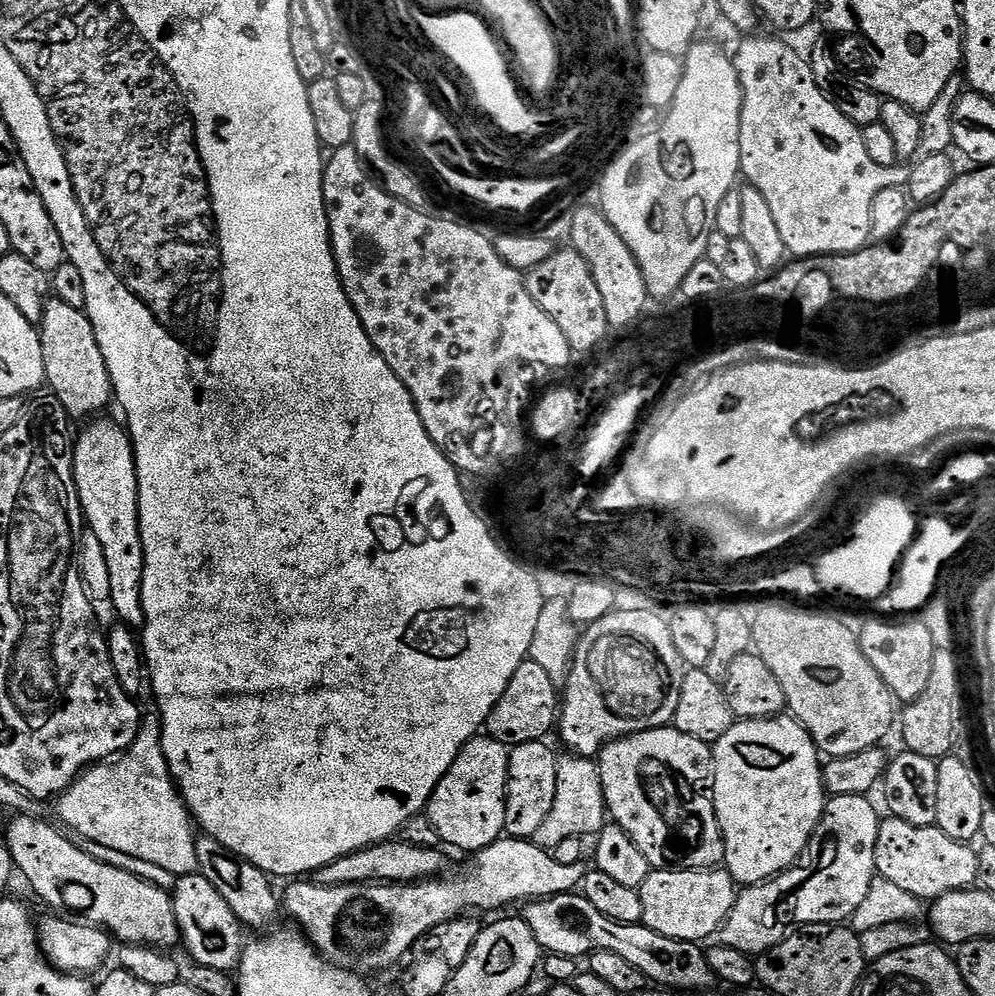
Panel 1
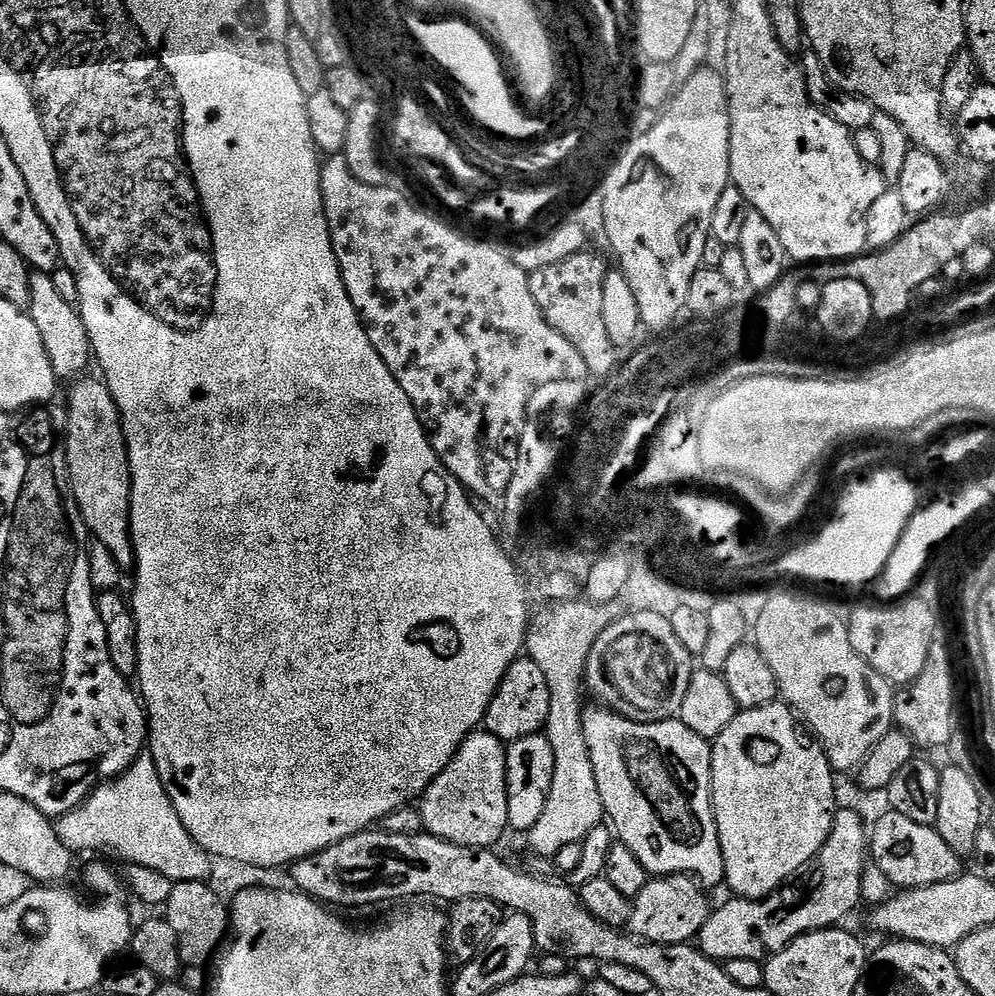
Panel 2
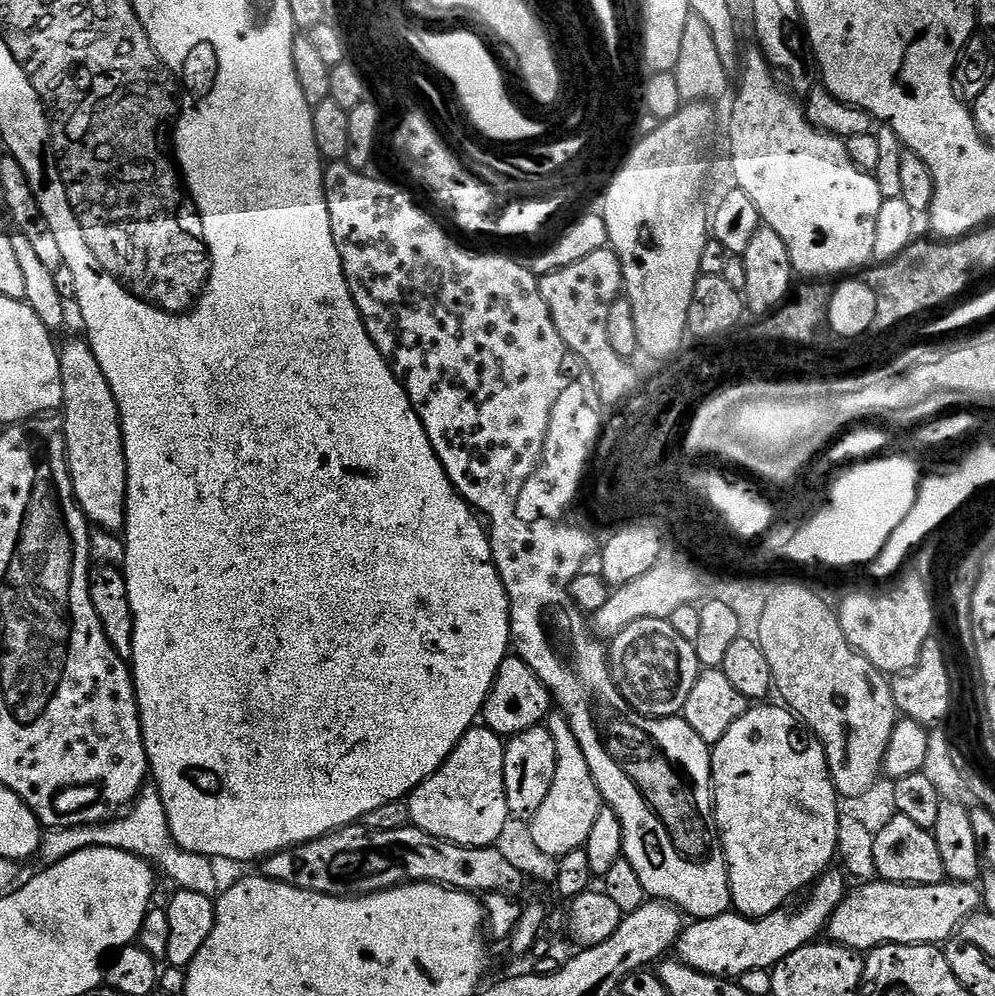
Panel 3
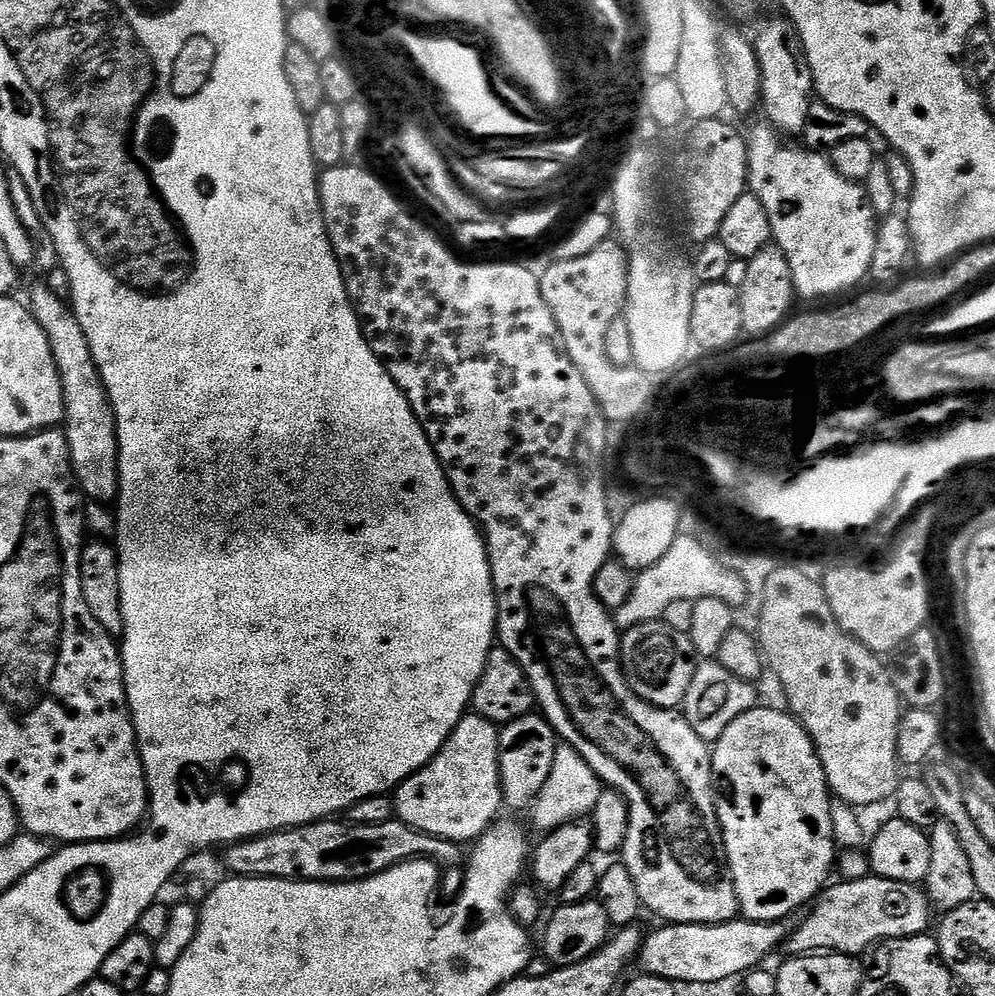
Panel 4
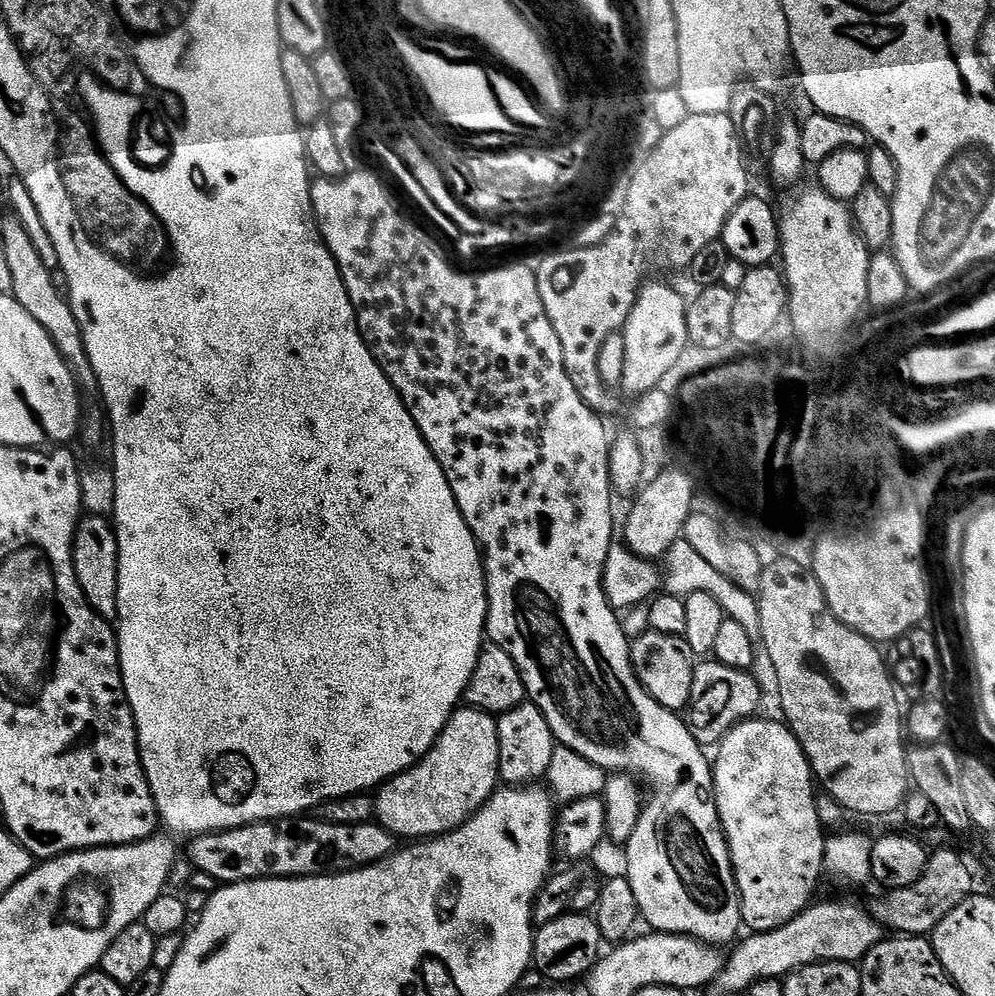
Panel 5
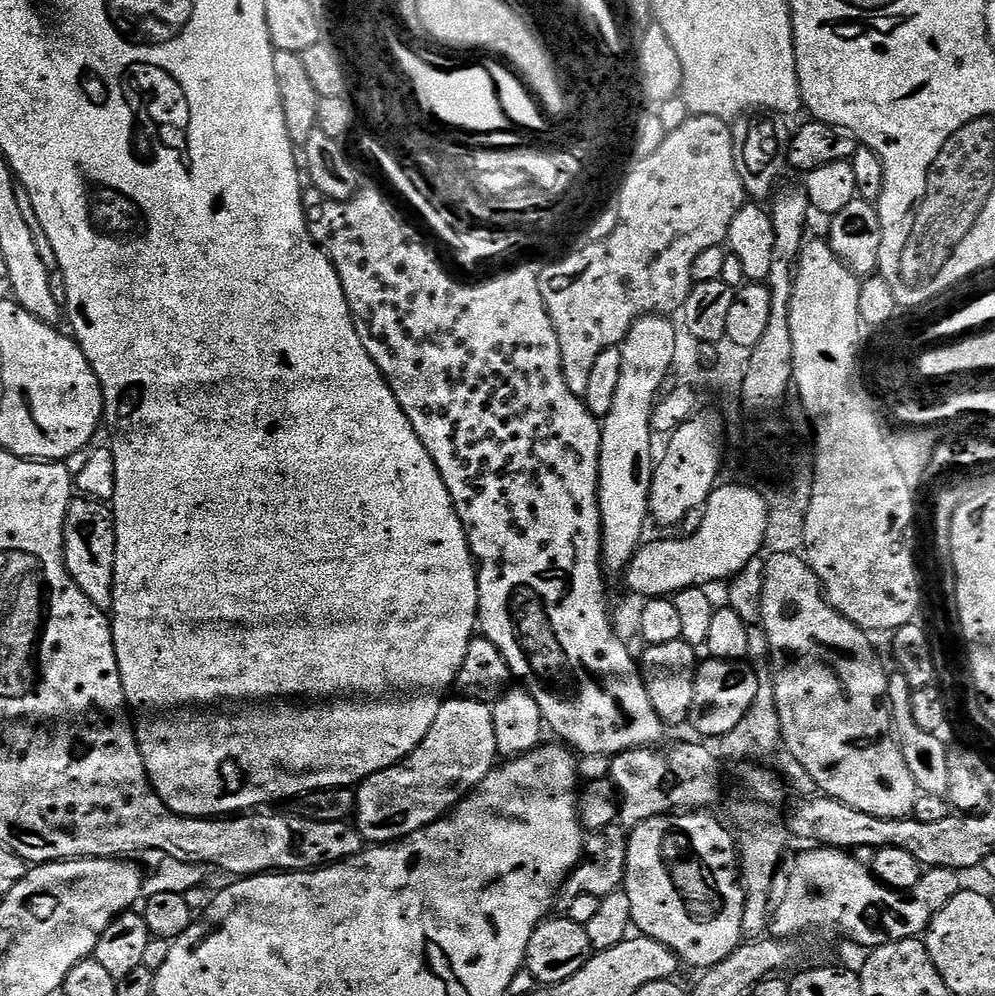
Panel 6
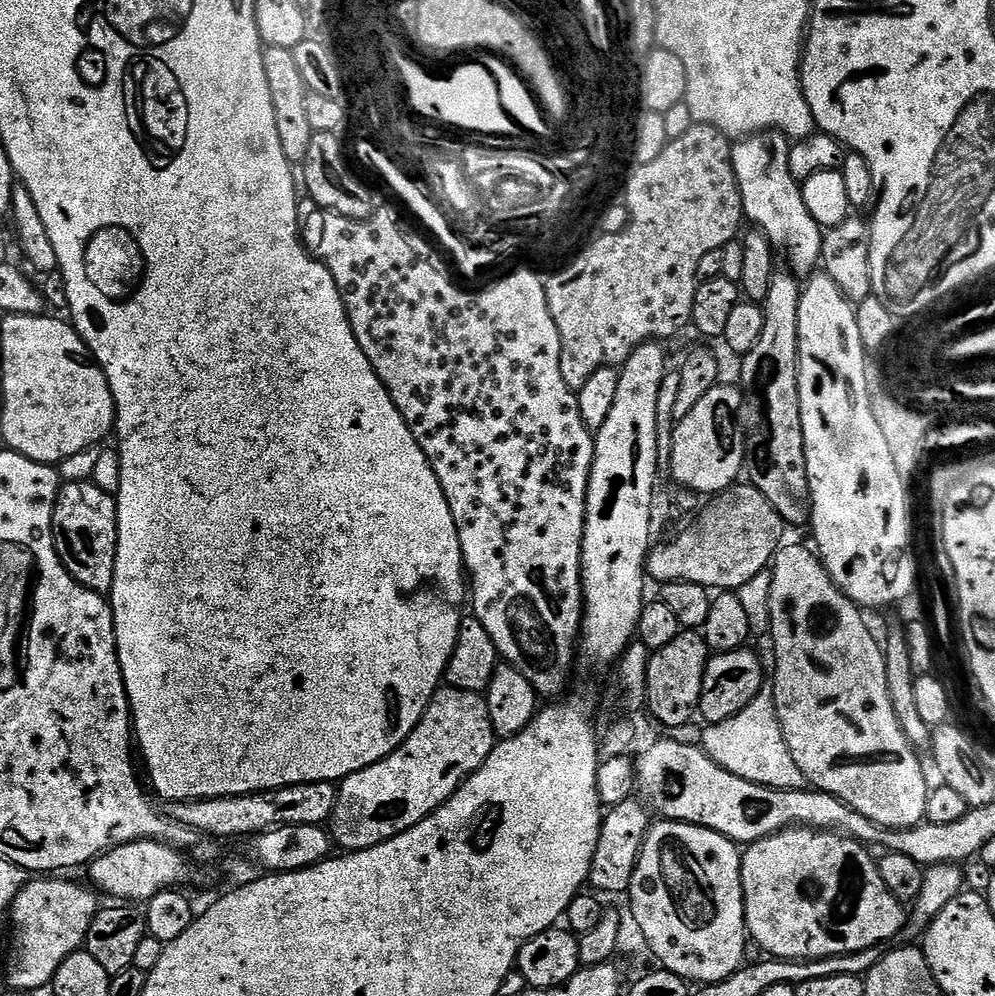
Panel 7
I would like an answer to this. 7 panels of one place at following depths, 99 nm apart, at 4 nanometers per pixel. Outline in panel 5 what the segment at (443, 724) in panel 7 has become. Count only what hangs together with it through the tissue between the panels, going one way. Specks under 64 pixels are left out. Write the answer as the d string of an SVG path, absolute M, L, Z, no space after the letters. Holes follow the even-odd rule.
M461 706L457 708L456 713L448 719L446 726L442 730L442 734L436 737L434 746L418 761L415 766L408 768L405 772L399 772L393 780L388 780L381 784L378 791L375 793L374 799L376 801L376 815L375 819L380 825L393 836L403 838L409 836L407 839L412 842L419 841L421 838L431 838L434 836L443 836L446 832L453 832L458 826L465 824L478 809L481 808L491 798L492 793L498 787L500 780L500 755L498 754L498 726L496 725L497 717L490 712L483 712L477 708L470 708Z

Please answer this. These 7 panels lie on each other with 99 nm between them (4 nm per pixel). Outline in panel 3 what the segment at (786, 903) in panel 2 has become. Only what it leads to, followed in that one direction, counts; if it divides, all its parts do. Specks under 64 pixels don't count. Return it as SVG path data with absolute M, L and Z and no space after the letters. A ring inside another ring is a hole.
M836 871L825 872L815 884L769 916L749 918L729 910L709 920L689 923L676 941L675 955L682 963L702 974L721 978L738 978L746 974L746 970L775 968L786 954L794 954L794 950L813 943L819 937L816 935L827 929L834 910L838 910L846 895L845 873Z

